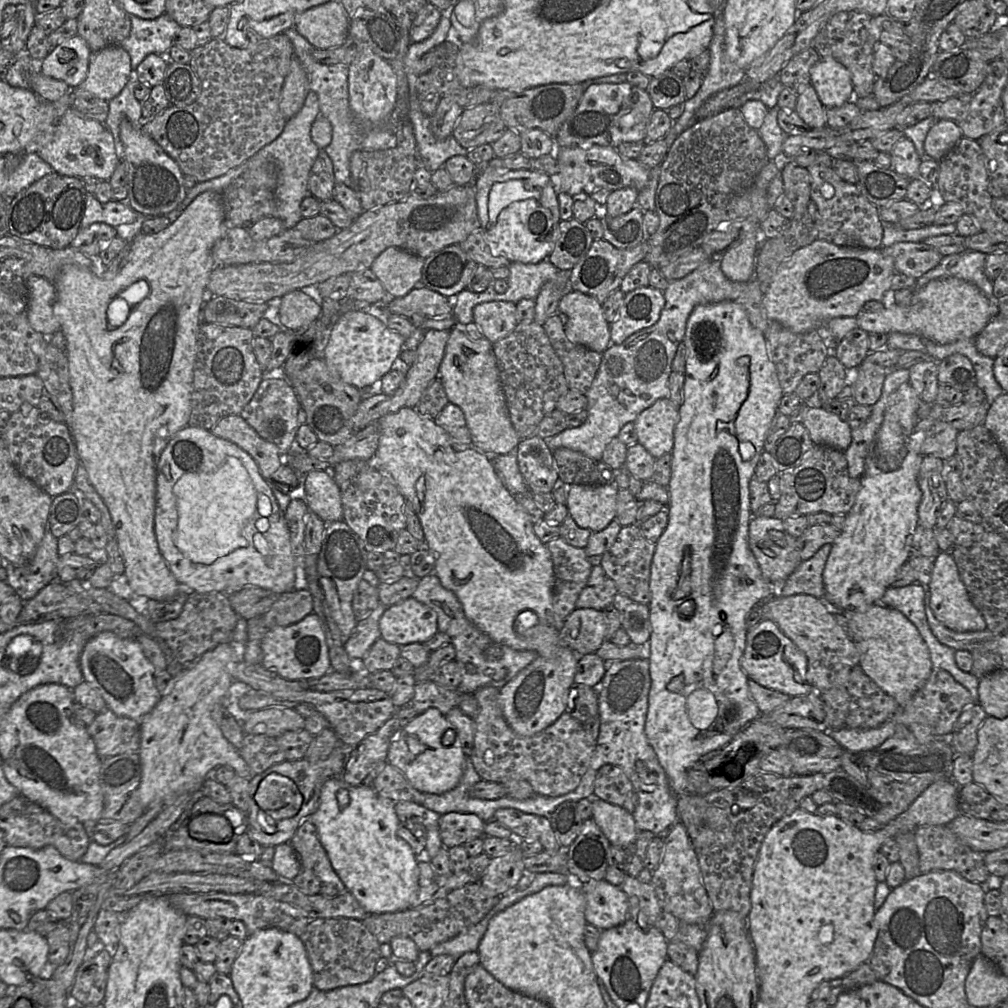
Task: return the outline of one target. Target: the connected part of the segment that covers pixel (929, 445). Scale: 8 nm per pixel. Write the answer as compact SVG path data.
M925 417L918 421L914 431L923 431L920 453L933 455L942 460L956 455L959 431L950 424Z

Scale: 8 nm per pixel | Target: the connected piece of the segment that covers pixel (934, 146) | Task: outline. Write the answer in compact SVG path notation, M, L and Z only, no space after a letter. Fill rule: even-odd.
M936 120L929 129L925 141L925 158L939 162L963 137L962 132L952 120Z

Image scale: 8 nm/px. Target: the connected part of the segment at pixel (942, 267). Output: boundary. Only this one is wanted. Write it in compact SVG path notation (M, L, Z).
M975 250L944 256L935 268L916 280L913 289L916 292L931 280L955 277L976 285L988 299L996 302L993 281L984 273L986 257L986 254Z

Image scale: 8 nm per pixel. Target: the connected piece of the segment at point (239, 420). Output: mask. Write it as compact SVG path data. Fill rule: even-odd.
M240 414L220 419L210 431L247 452L256 461L265 479L283 464L279 448L261 438Z

